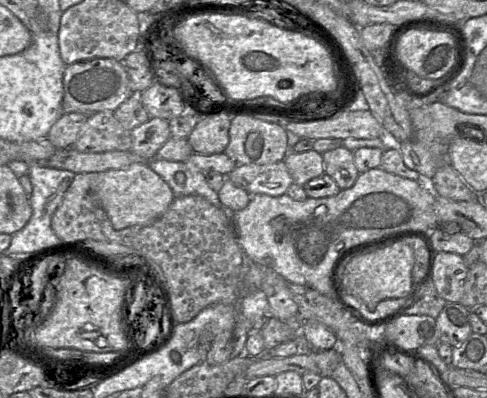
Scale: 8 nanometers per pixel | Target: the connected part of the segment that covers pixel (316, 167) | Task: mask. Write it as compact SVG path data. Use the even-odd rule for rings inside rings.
M315 150L303 153L290 151L284 163L293 178L293 182L304 186L309 180L324 174L322 154Z

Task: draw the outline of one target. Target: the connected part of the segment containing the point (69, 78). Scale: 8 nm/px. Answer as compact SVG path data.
M92 59L76 62L65 67L63 75L64 113L93 114L99 111L115 111L133 95L130 80L123 63L114 59Z

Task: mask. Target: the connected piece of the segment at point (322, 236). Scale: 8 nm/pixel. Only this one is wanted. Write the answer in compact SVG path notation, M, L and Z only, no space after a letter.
M380 167L360 173L354 185L335 196L293 200L286 193L280 196L251 195L249 204L233 212L233 223L245 256L262 266L272 268L288 282L313 288L327 297L334 298L329 281L331 268L348 252L393 234L406 232L430 235L438 227L434 211L436 194L423 184L392 173Z

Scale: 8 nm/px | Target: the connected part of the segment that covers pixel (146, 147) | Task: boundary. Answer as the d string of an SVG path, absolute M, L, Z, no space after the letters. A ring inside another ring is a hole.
M151 117L147 122L131 130L131 150L143 161L156 157L160 147L171 137L169 121Z

